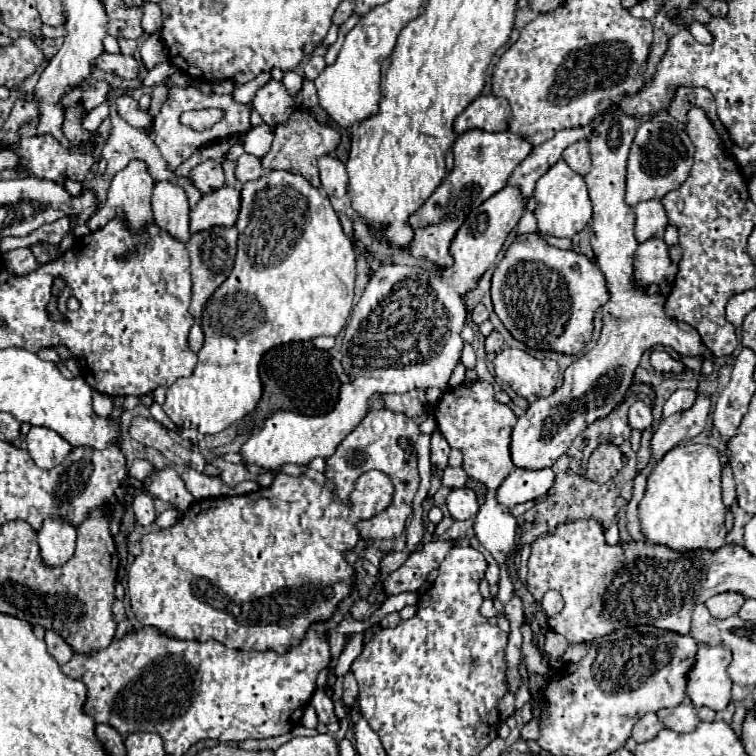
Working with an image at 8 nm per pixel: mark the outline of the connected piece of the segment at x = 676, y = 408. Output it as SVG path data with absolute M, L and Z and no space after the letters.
M677 389L665 403L663 407L663 417L669 417L673 413L679 413L679 411L685 411L689 409L697 399L697 393L691 391L691 389Z

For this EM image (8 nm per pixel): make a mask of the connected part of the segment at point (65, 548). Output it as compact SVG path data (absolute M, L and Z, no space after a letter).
M47 517L37 533L43 561L51 567L71 559L77 541L77 527L63 517Z

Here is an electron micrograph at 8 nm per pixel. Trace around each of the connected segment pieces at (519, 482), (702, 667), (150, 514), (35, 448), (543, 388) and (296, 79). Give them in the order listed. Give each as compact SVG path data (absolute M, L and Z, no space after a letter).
M515 469L499 485L497 501L505 507L533 501L541 495L547 495L547 491L553 483L553 477L555 477L555 473L551 469L541 469L541 471Z
M699 645L695 665L689 673L687 695L695 707L711 707L721 711L731 701L733 681L727 675L727 667L733 653L725 645Z
M139 493L133 499L133 511L135 511L135 521L139 525L145 525L145 527L149 527L155 521L155 517L157 517L153 499L147 493Z
M31 427L27 435L27 451L31 459L43 467L51 469L59 465L73 447L55 431L49 431L47 427Z
M515 347L497 353L493 365L497 379L511 385L515 393L529 403L541 397L549 397L559 383L559 367L555 361L539 361Z
M287 71L285 77L283 77L283 85L289 89L289 93L297 95L297 91L301 91L301 87L303 87L303 79L301 79L299 73L295 73L295 71Z

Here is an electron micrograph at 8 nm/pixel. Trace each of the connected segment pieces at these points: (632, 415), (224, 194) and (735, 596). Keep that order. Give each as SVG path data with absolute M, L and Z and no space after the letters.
M633 401L629 407L629 425L633 429L645 431L653 425L653 417L651 417L651 407L645 405L643 401Z
M223 187L201 197L195 209L191 209L191 233L199 233L211 227L233 227L241 209L241 193L233 187Z
M733 591L719 593L719 595L705 601L707 609L711 611L711 615L715 619L727 619L727 617L737 615L739 609L743 607L743 603L745 603L745 597L741 593L733 593Z

